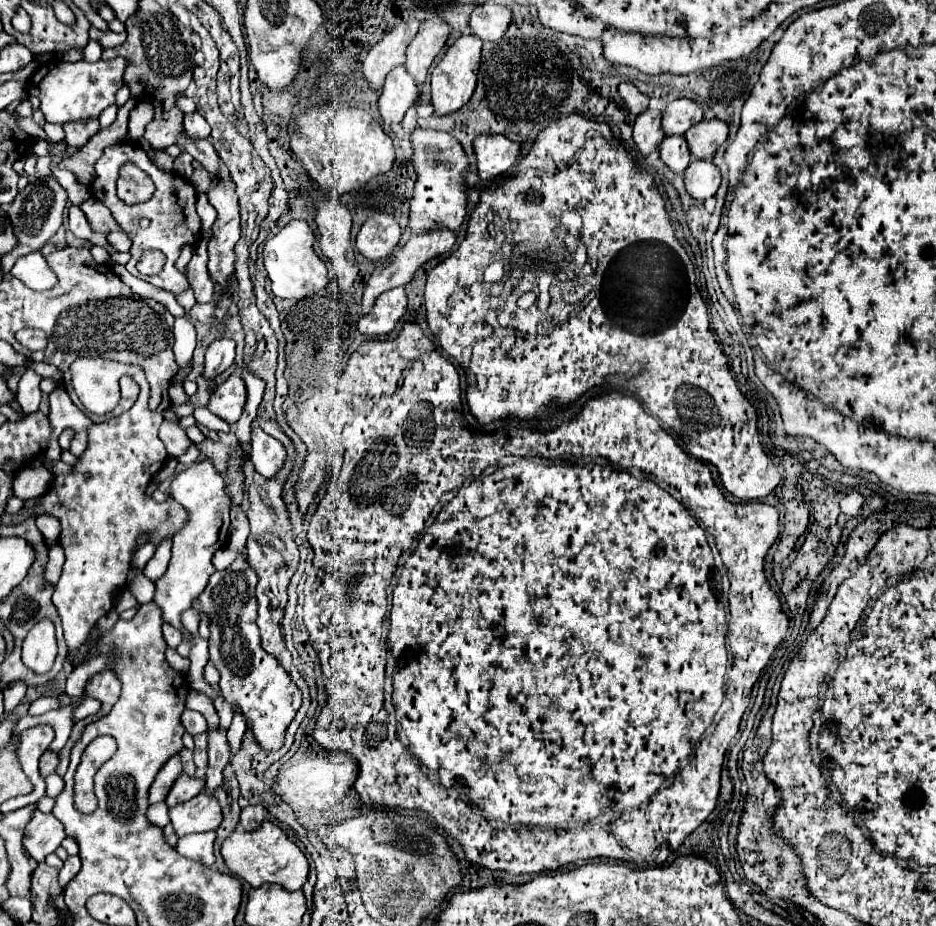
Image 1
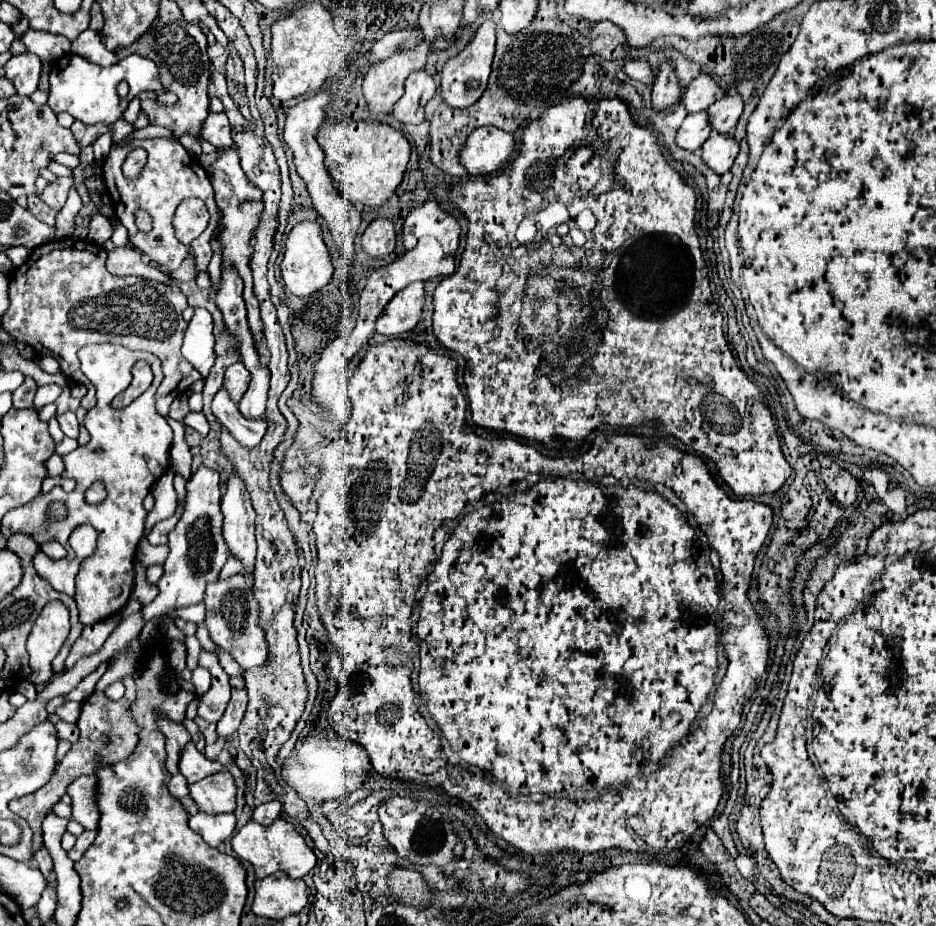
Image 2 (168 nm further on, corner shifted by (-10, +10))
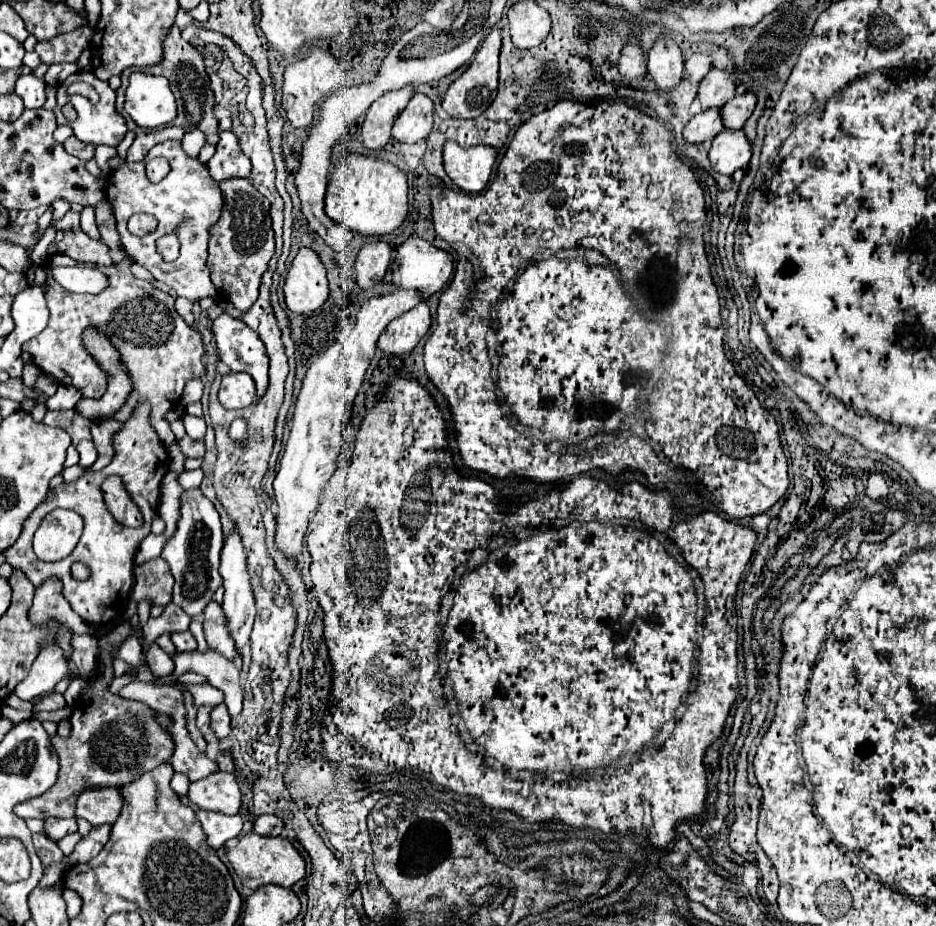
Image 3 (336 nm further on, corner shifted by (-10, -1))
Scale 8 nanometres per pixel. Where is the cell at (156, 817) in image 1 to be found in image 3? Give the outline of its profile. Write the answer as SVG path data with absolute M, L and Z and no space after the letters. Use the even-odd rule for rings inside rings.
M174 772L174 776L172 776L172 780L170 780L170 786L172 786L172 790L178 794L178 796L186 796L186 792L188 792L188 778L186 778L186 774L178 774L178 772Z

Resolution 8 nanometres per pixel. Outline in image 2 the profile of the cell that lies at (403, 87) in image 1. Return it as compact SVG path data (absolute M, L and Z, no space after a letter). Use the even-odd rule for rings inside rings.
M412 71L404 85L404 95L394 103L394 117L400 123L422 123L424 121L424 105L434 97L436 83L426 71Z

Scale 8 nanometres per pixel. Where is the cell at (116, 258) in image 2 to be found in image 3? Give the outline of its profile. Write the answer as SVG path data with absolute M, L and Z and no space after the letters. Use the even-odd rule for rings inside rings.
M66 230L62 242L58 242L58 252L72 256L74 260L85 264L112 264L112 258L108 256L108 246L102 240L88 238L82 230Z

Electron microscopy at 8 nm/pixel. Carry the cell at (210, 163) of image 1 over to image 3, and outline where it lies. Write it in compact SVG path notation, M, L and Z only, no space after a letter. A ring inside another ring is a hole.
M230 178L220 182L224 208L218 222L210 228L208 268L222 300L246 312L258 298L262 274L274 256L274 230L270 228L270 202L246 180Z

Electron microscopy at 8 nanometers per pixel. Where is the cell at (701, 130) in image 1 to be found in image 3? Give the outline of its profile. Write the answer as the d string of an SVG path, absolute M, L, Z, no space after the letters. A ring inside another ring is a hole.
M744 92L740 96L734 96L726 106L722 106L722 120L726 128L740 130L744 122L750 118L750 114L756 108L756 94L754 92Z

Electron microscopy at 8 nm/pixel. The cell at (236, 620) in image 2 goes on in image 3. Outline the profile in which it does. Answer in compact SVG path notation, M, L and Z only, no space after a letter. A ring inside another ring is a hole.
M210 602L204 608L204 636L210 650L222 654L228 660L234 660L238 656L234 648L234 640L228 636L228 630L226 630L224 610L216 602Z

